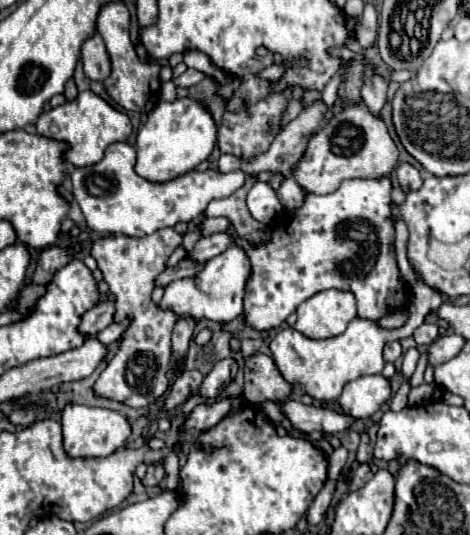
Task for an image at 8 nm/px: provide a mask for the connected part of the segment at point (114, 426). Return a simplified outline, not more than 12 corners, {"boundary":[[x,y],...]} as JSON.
{"boundary":[[68,402],[62,410],[70,458],[104,458],[130,424],[114,410]]}

